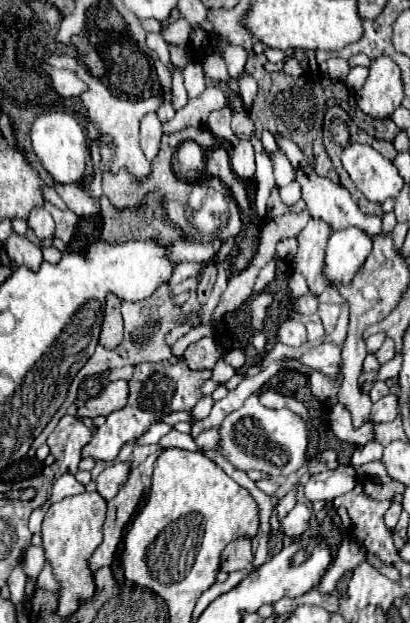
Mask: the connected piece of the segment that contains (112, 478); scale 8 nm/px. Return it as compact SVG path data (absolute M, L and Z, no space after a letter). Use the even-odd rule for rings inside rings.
M117 462L109 468L105 468L97 478L97 492L105 500L111 500L125 484L129 472L131 472L131 462Z

